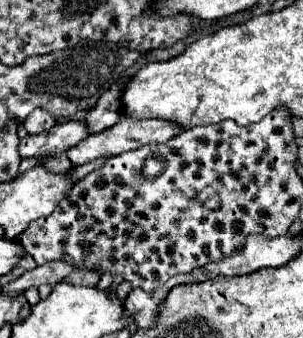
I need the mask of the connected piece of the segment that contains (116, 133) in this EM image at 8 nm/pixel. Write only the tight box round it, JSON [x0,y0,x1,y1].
[67,118,181,166]

